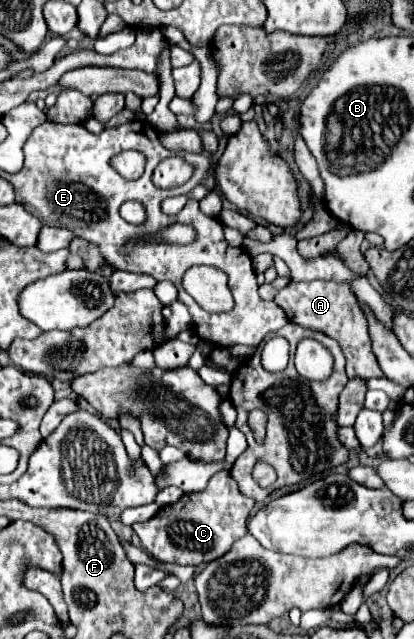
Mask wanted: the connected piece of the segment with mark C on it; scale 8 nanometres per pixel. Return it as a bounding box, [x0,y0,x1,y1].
[132,472,254,566]

